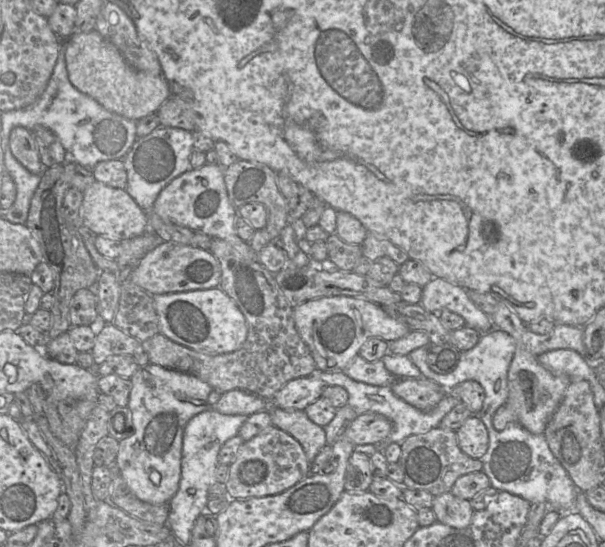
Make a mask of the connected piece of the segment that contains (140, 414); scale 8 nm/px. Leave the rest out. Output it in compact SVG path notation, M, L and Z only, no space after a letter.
M152 363L139 367L130 379L132 389L127 407L132 413L134 433L119 441L116 462L132 493L139 500L154 505L168 503L179 488L183 433L190 419L207 410L249 417L268 409L271 401L246 391L230 390L211 405L207 402L213 391L209 384L192 374Z

